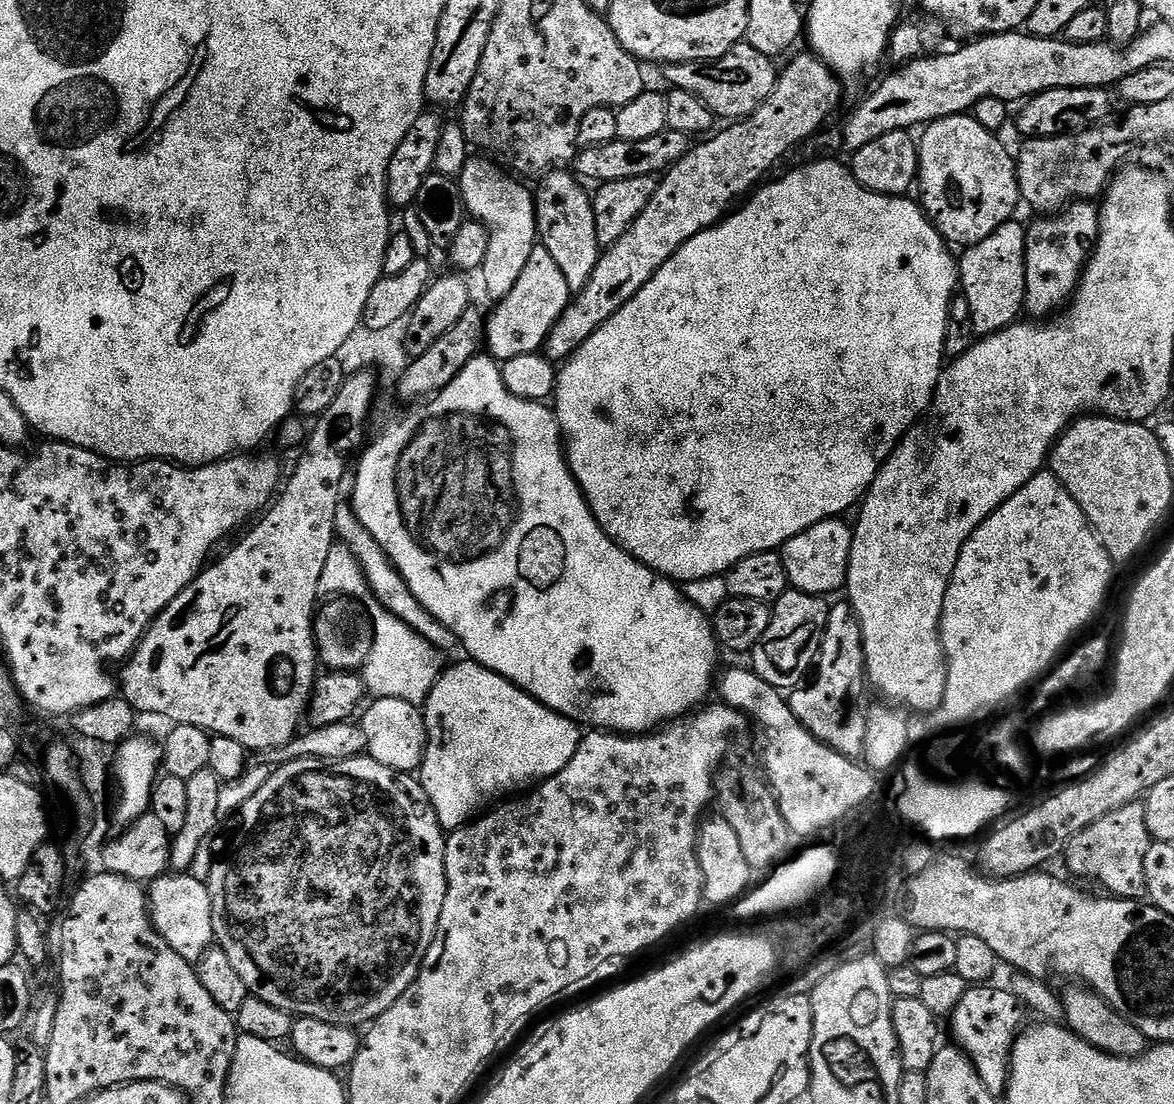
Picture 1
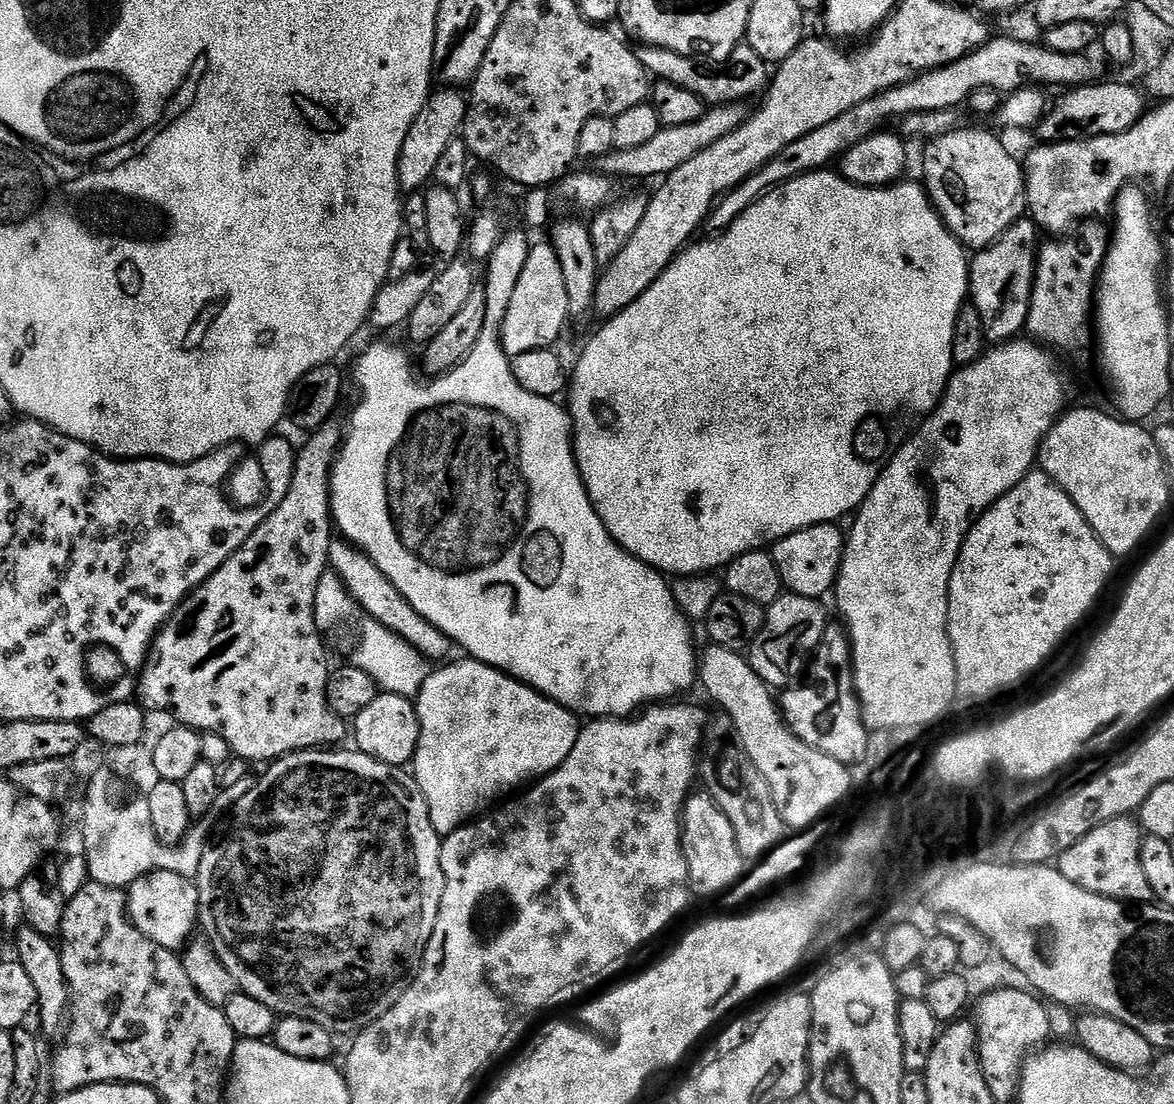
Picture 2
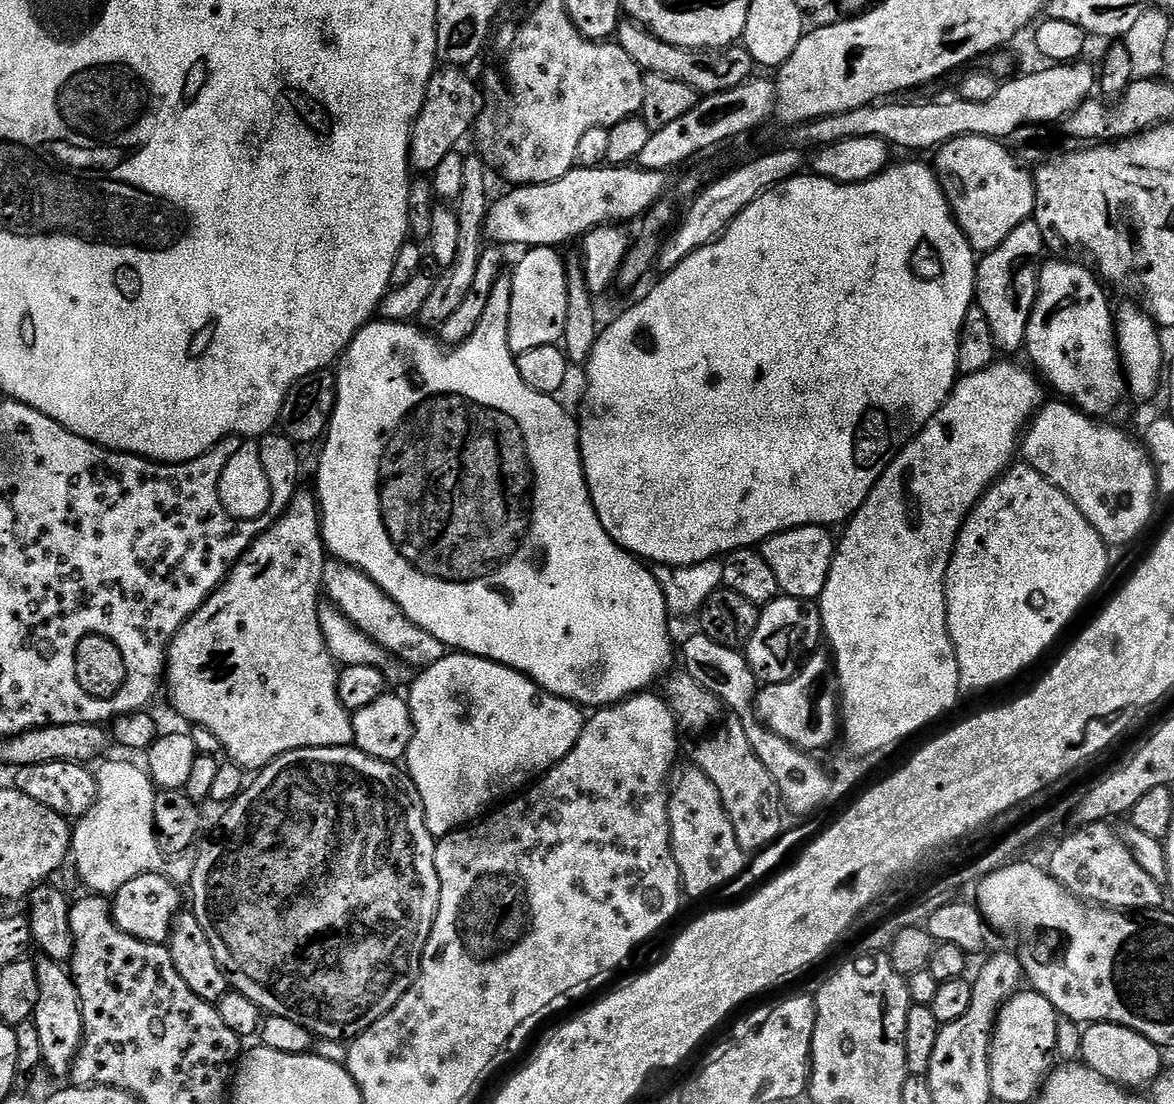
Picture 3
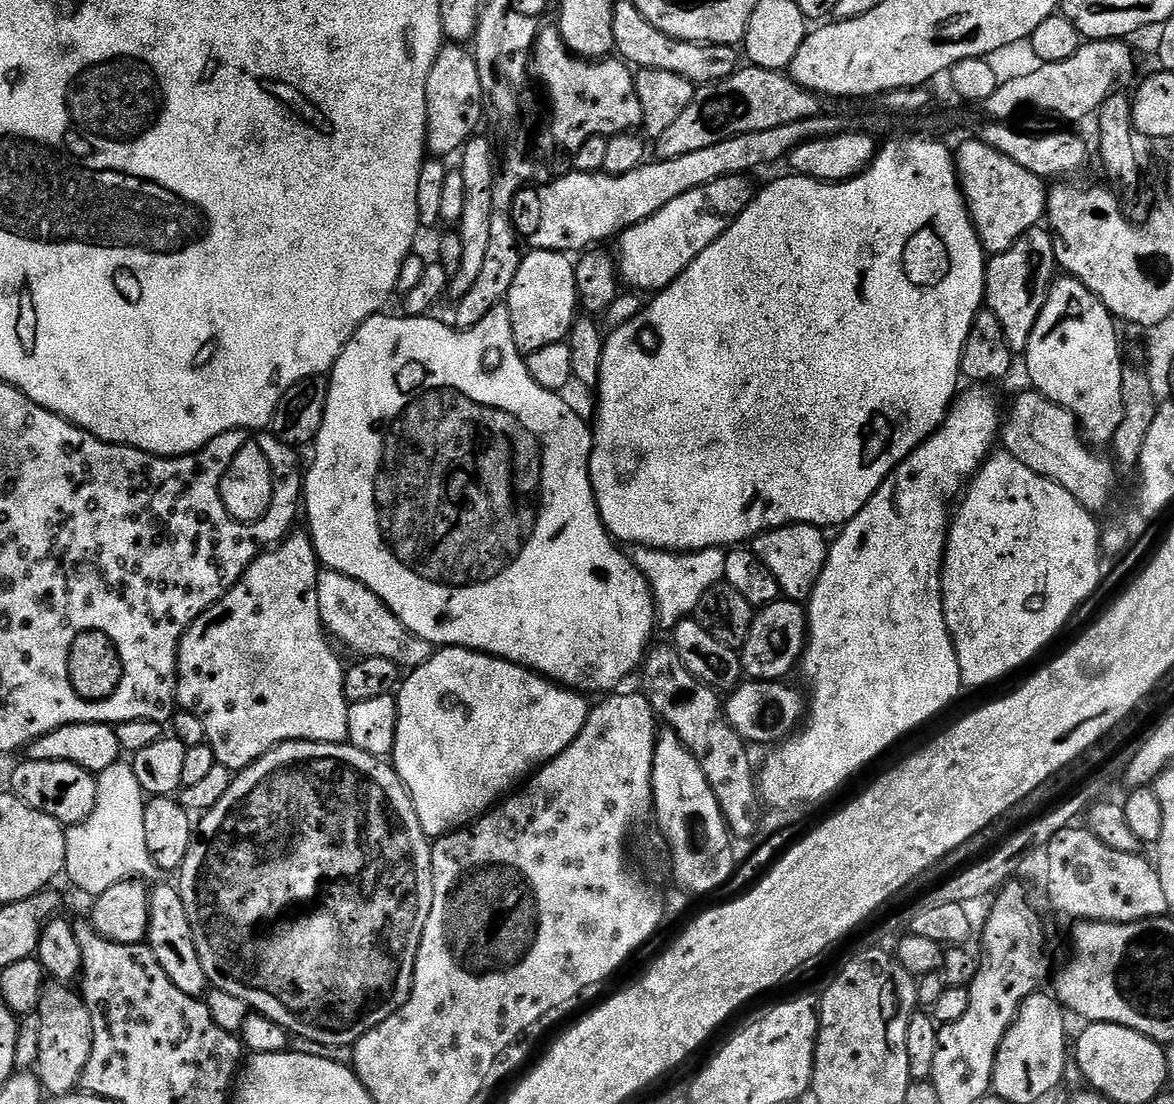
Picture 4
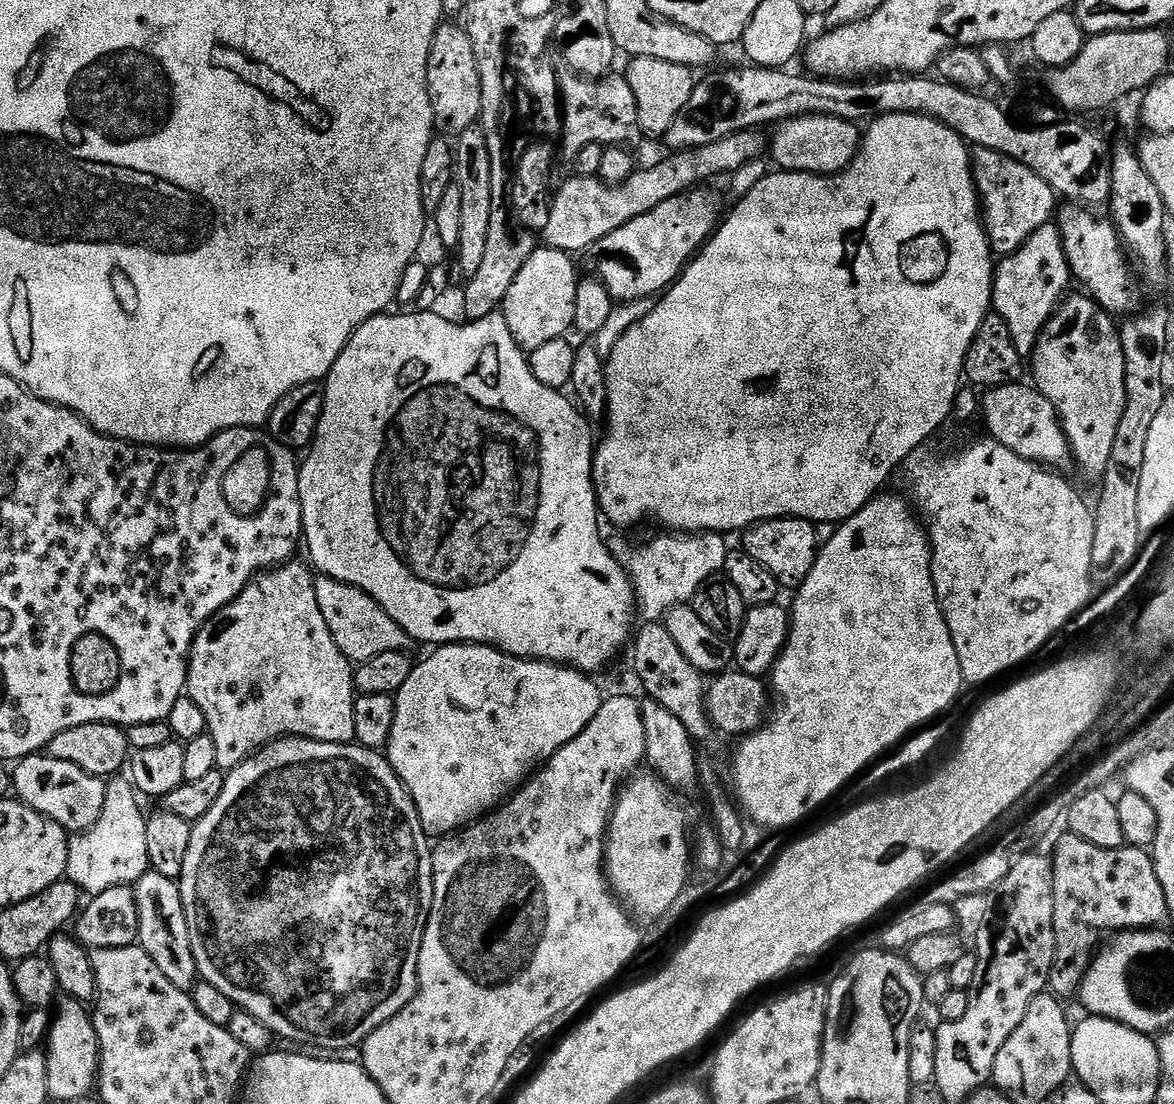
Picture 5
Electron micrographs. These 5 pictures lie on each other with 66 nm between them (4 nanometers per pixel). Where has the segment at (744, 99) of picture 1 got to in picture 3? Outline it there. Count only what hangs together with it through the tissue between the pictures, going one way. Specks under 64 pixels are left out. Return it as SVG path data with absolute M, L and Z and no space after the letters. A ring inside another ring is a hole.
M635 22L621 23L620 27L616 29L614 40L615 43L622 46L622 50L626 50L626 54L630 54L630 58L634 58L634 62L639 66L641 72L645 74L653 72L659 76L674 78L674 82L686 82L686 86L690 86L697 94L704 96L713 96L715 92L725 92L738 86L742 81L749 79L754 71L750 54L742 46L733 46L723 50L697 50L674 46L670 42L662 42L657 36L652 35L647 28Z

